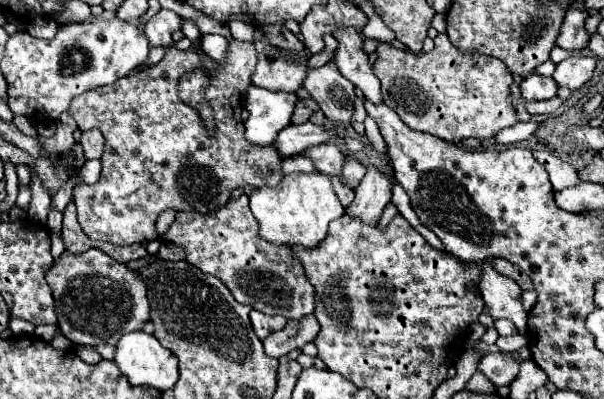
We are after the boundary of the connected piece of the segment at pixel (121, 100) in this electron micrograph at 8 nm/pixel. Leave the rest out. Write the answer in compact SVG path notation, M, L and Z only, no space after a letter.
M233 40L229 44L229 60L219 64L217 74L211 76L211 86L205 92L205 98L211 102L215 110L217 134L209 138L205 134L205 126L199 118L199 112L187 104L183 104L177 96L179 78L193 68L201 68L201 58L193 50L177 50L169 46L165 58L145 70L133 72L111 86L99 86L89 90L87 94L79 94L73 98L69 106L69 114L73 116L79 130L97 128L105 136L105 152L103 152L103 170L95 184L91 186L75 186L73 202L77 206L77 220L81 230L91 240L111 242L111 244L143 244L157 238L155 220L163 210L195 210L207 212L219 206L225 206L231 198L231 192L239 186L277 186L283 180L281 158L273 144L269 146L253 146L245 138L245 128L241 122L243 110L243 92L251 84L251 74L255 70L255 48L251 42Z

